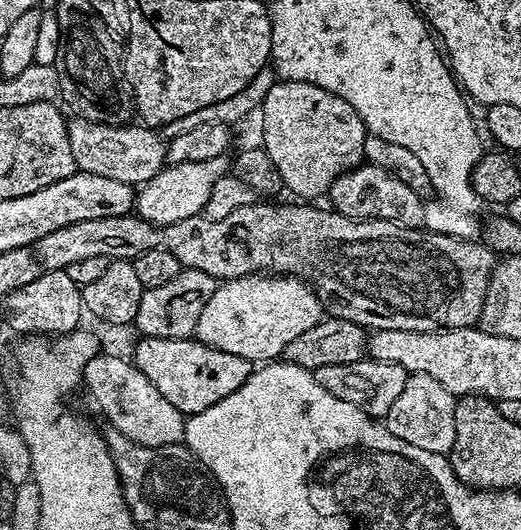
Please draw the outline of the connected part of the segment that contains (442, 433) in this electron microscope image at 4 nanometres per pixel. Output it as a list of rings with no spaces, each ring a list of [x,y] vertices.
[[[416,371],[408,374],[405,389],[401,389],[397,401],[393,401],[393,406],[385,416],[385,426],[389,433],[393,433],[393,437],[401,437],[401,441],[409,441],[409,445],[429,449],[429,453],[450,456],[453,437],[457,437],[456,402],[457,396],[449,393],[441,381]]]

